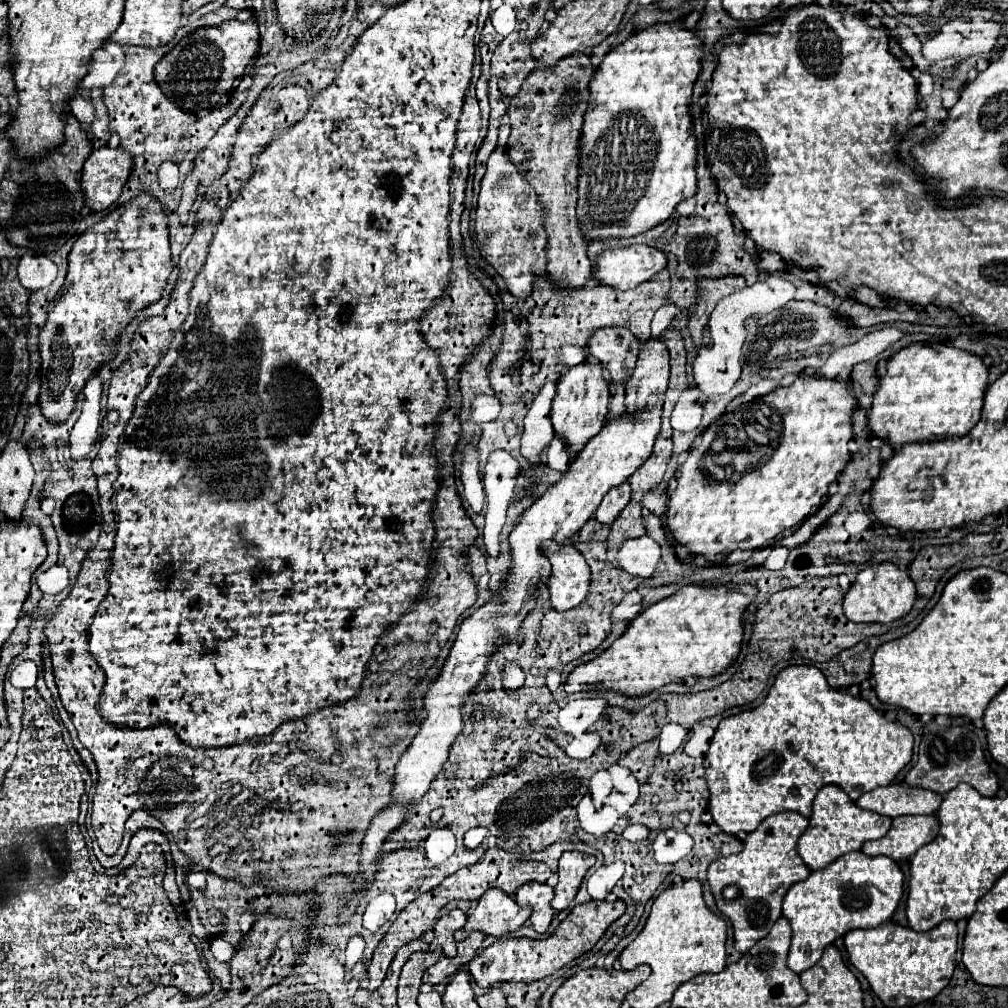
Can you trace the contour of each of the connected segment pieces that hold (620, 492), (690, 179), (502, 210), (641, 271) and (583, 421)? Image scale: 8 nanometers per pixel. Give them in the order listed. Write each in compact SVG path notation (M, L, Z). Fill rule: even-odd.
M625 481L621 485L617 485L615 489L611 489L603 497L603 501L595 513L595 519L603 525L611 525L619 517L619 513L625 509L625 505L629 503L629 497L631 497L629 495L629 483Z
M679 21L677 23L659 23L653 27L647 27L643 31L637 31L629 35L619 47L611 49L601 65L597 67L591 83L589 83L589 101L587 101L587 111L585 111L585 121L583 121L583 133L579 139L579 161L581 161L581 175L579 175L579 201L577 201L577 219L579 219L579 229L585 237L585 241L597 241L597 239L623 239L623 237L633 237L639 233L649 231L651 227L667 221L677 203L683 199L689 199L697 191L697 175L695 175L695 157L697 157L697 145L695 145L695 135L693 135L693 125L689 117L689 105L691 105L691 95L693 95L693 81L697 79L701 71L701 41L693 31L687 31Z
M497 147L489 161L487 173L481 179L481 191L475 211L475 231L479 241L479 253L495 267L505 279L507 289L515 297L527 297L535 277L545 273L545 231L543 231L543 209L539 207L535 189L523 179L523 175L509 161L507 149Z
M649 245L609 249L599 257L595 277L617 289L635 289L667 267L667 255Z
M583 361L579 365L569 367L569 371L557 383L557 395L551 407L553 429L559 437L563 437L571 449L571 457L575 457L585 443L595 437L607 421L609 411L609 381L605 379L605 365L599 361Z

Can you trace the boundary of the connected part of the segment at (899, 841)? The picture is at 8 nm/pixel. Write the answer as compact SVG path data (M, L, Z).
M907 815L895 817L885 837L867 841L861 851L867 855L887 855L895 861L909 859L915 851L935 839L939 821L935 815Z

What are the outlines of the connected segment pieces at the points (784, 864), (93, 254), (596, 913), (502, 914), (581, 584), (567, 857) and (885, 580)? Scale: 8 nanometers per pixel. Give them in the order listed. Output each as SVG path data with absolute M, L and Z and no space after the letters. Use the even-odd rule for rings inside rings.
M781 811L769 815L759 827L745 837L741 853L715 859L707 869L707 881L715 897L717 909L731 921L735 931L735 949L745 953L759 939L763 939L771 925L781 917L781 901L787 889L809 877L809 867L797 855L795 845L799 835L807 829L809 819L797 811Z
M149 193L111 209L99 223L79 235L69 253L69 271L57 299L49 305L49 319L39 333L41 353L41 411L51 421L63 421L75 409L75 397L85 387L93 371L115 355L115 341L135 313L157 301L171 273L171 249L167 231L167 209Z
M621 899L617 901L587 901L581 905L575 905L569 915L559 923L553 935L543 939L499 939L487 949L483 949L471 963L469 971L479 987L491 987L493 983L501 981L523 981L531 983L537 979L543 979L547 975L553 975L563 965L571 963L585 951L591 951L595 943L601 939L601 935L607 931L607 927L619 919L625 913L625 903Z
M495 887L487 889L471 909L465 927L455 931L455 941L463 941L471 931L481 931L495 937L517 931L527 921L527 915L523 915L521 911L523 909L515 903L515 899L505 891Z
M545 543L545 553L553 569L547 583L553 609L567 611L577 607L589 593L591 571L585 557L571 543Z
M565 851L559 859L559 883L555 887L555 897L553 897L553 909L563 911L571 905L581 879L585 877L587 869L595 863L593 855L587 853L577 853L577 851Z
M879 563L861 569L855 583L849 587L843 599L843 613L853 623L889 623L911 611L915 603L915 583L911 577L893 563Z

